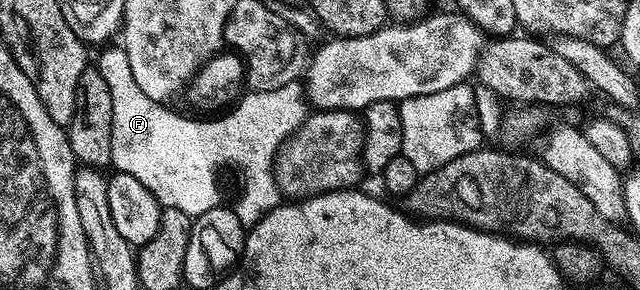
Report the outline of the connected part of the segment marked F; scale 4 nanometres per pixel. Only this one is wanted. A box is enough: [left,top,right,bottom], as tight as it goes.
[103,67,309,214]

